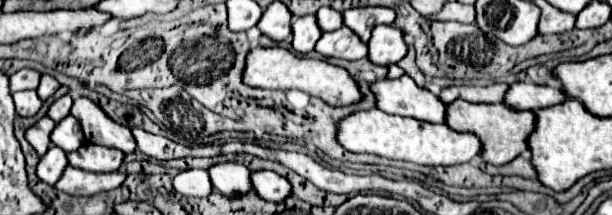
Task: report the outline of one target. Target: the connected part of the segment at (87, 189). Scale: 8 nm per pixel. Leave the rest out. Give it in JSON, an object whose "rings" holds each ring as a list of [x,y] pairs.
{"rings":[[[68,166],[62,178],[56,182],[56,188],[70,196],[92,196],[104,190],[114,190],[124,180],[126,180],[126,174],[120,174],[120,172],[94,174],[94,172],[82,172],[80,168]]]}

